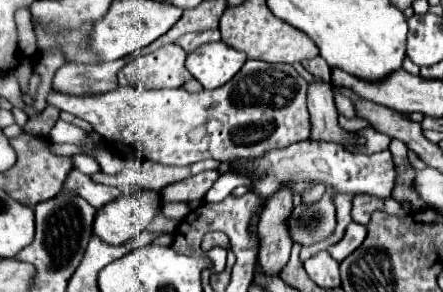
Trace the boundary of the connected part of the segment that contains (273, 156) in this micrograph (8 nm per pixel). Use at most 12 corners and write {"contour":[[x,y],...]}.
{"contour":[[303,140],[247,164],[255,194],[313,182],[389,196],[389,152]]}

